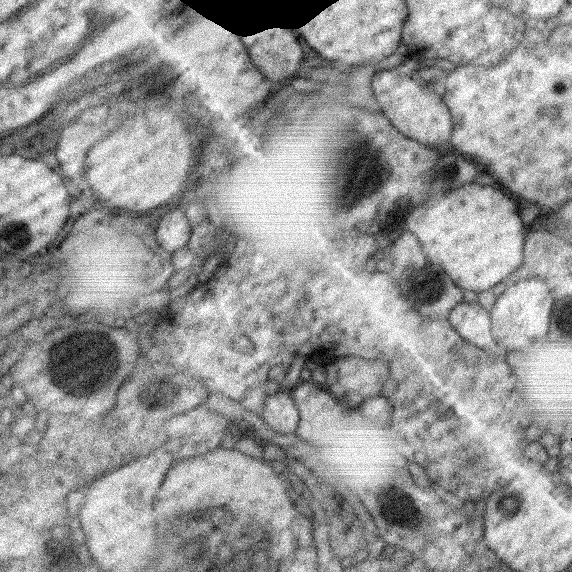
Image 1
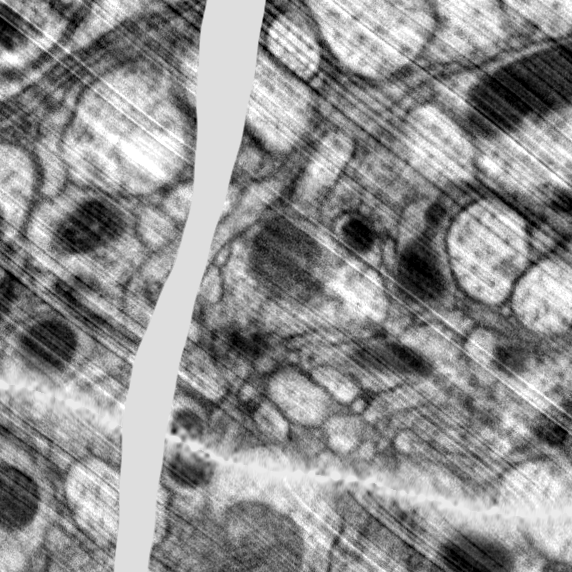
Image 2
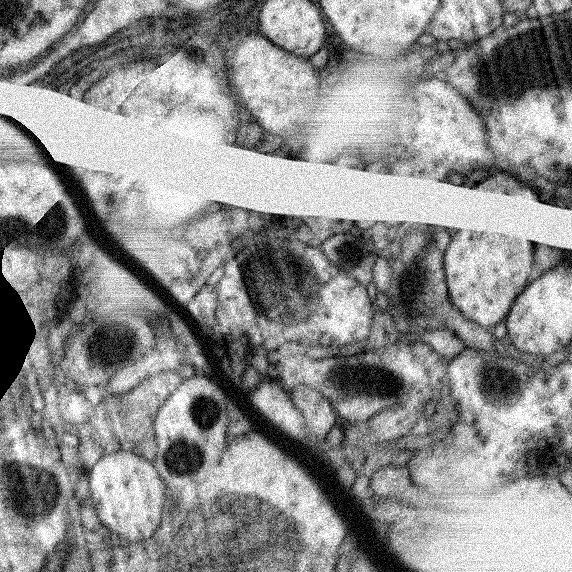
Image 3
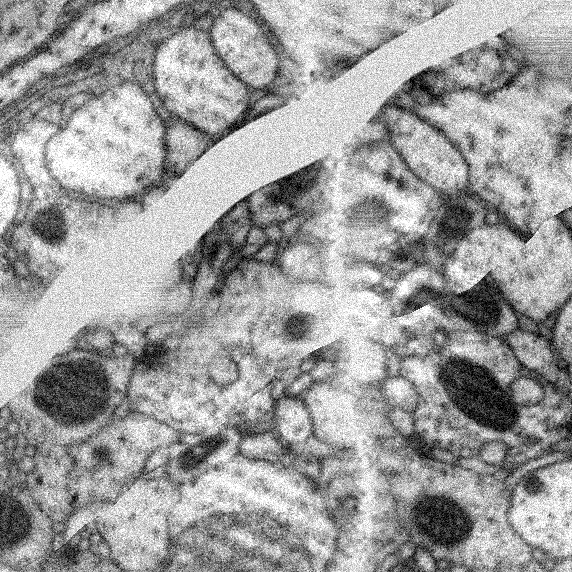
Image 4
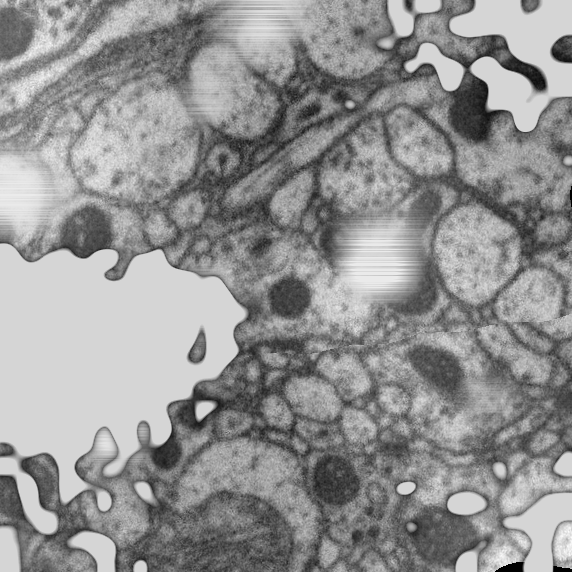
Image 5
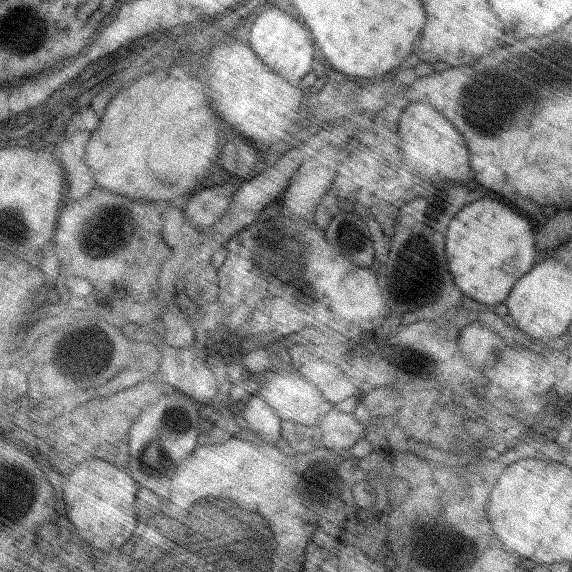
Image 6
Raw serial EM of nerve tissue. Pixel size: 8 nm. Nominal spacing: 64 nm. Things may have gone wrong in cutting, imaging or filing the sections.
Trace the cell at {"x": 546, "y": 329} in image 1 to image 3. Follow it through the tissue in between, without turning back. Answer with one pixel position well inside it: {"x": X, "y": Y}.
{"x": 546, "y": 316}

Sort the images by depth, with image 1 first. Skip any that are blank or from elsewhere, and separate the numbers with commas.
1, 4, 5, 6, 2, 3

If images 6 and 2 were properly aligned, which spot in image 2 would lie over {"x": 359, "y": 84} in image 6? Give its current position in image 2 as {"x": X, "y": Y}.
{"x": 364, "y": 85}

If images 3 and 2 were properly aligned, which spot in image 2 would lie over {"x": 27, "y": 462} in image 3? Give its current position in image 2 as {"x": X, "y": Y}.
{"x": 3, "y": 464}

